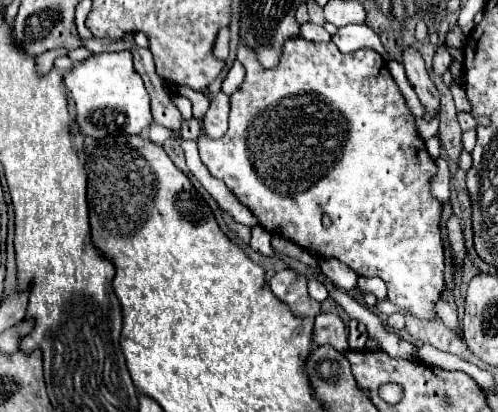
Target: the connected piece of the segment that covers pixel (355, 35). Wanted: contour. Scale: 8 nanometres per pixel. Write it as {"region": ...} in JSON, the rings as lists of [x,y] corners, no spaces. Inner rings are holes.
{"region":[[[363,23],[341,27],[341,29],[331,37],[331,41],[337,45],[337,49],[339,49],[341,53],[351,53],[351,51],[357,51],[357,49],[365,49],[365,47],[367,47],[367,49],[377,51],[385,61],[389,61],[385,49],[383,49],[383,45],[381,45],[381,41],[379,41],[379,37],[377,37],[367,25],[363,25]]]}

